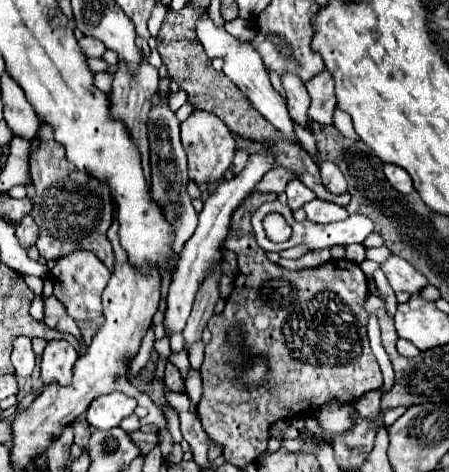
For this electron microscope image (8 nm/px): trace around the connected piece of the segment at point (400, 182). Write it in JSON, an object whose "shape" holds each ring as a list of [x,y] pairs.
{"shape":[[[385,164],[385,176],[387,176],[389,184],[391,184],[393,188],[397,188],[397,192],[401,192],[401,194],[413,192],[411,176],[409,176],[403,168],[399,168],[399,166],[395,166],[395,164]]]}

